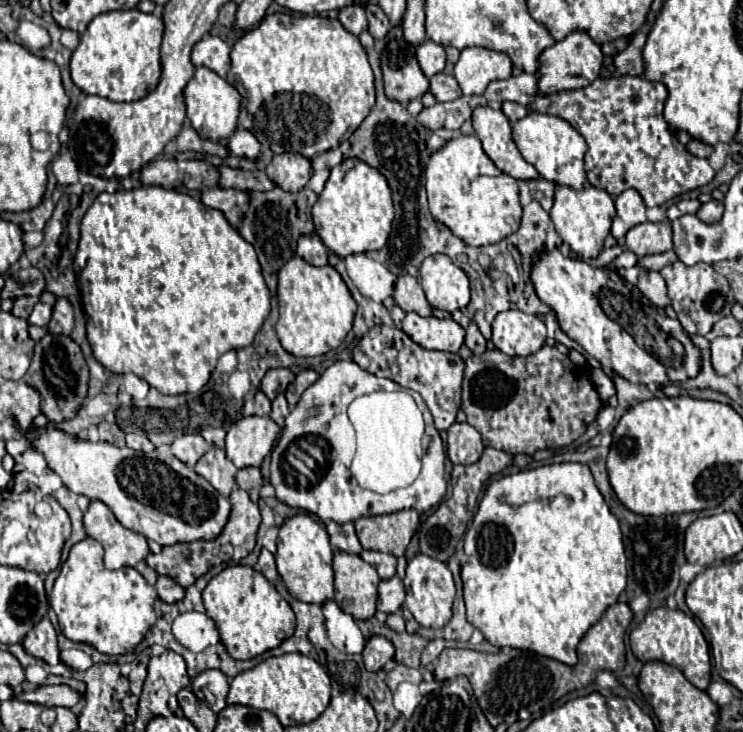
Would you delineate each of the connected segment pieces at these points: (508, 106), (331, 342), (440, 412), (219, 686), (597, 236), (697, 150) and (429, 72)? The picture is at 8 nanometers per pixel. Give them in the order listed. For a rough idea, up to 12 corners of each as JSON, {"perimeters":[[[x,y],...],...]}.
{"perimeters":[[[505,101],[501,109],[511,121],[531,113],[523,105]],[[331,265],[281,267],[277,337],[317,357],[351,331],[357,303]],[[375,325],[353,361],[417,391],[435,427],[461,405],[463,359]],[[219,669],[191,679],[197,699],[219,713],[227,705],[229,681]],[[557,187],[551,221],[583,259],[611,233],[613,199]],[[689,141],[685,147],[691,155],[707,157],[713,151],[711,145],[701,141]],[[431,39],[417,47],[417,61],[427,77],[445,67],[445,47]]]}

